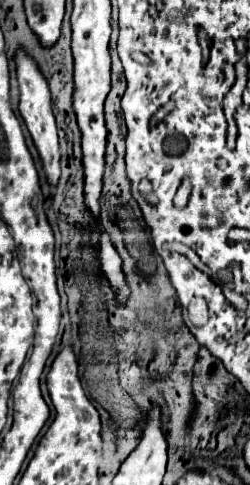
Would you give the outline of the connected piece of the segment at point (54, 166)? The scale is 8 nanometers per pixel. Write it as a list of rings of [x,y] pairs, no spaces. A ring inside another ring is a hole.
[[[18,52],[16,64],[18,64],[18,84],[20,84],[20,114],[22,114],[26,128],[34,140],[34,146],[40,154],[48,184],[56,186],[58,178],[60,178],[60,144],[58,144],[56,122],[54,122],[54,114],[52,114],[50,90],[48,90],[44,76],[38,70],[38,66],[32,62],[32,58],[28,58],[24,52]]]

